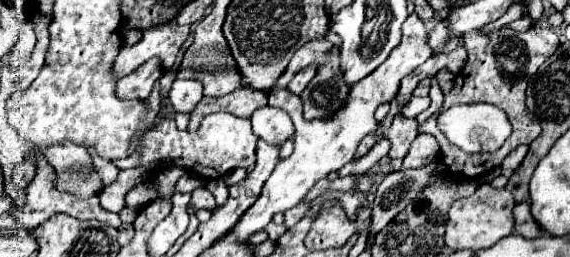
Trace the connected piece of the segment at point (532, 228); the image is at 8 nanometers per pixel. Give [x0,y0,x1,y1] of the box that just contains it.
[514,203,546,237]

